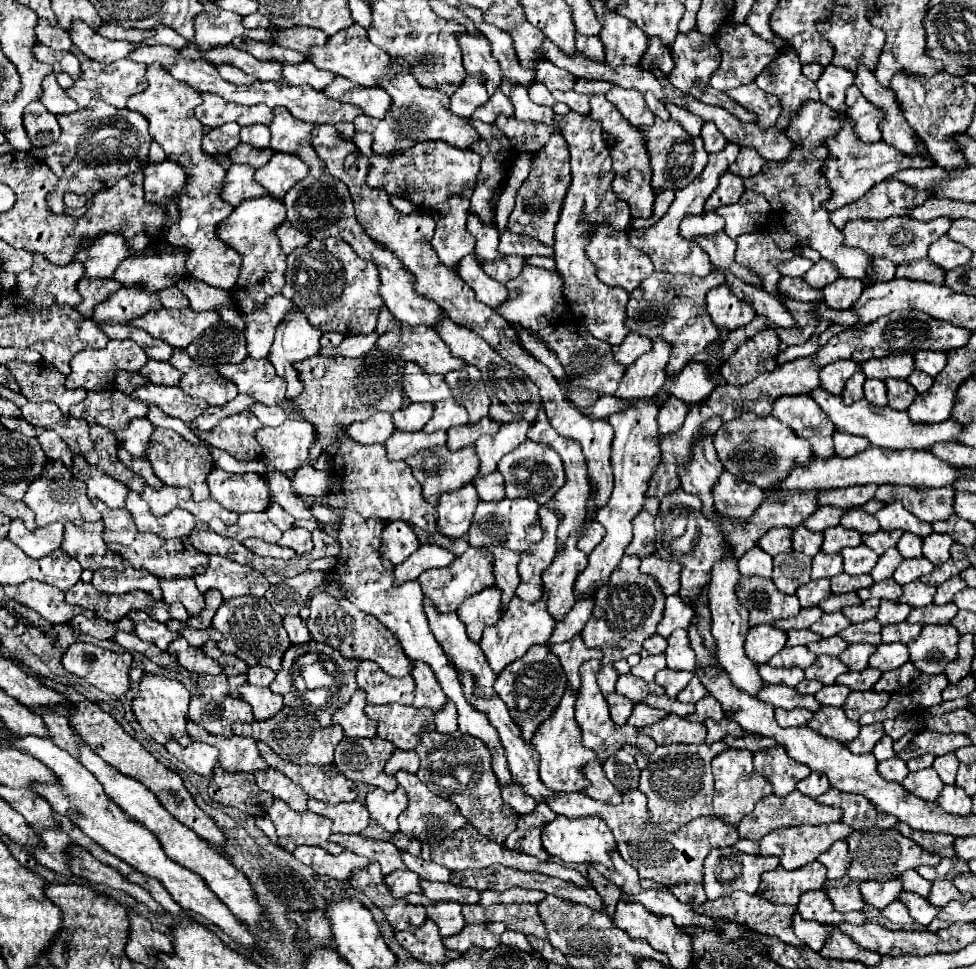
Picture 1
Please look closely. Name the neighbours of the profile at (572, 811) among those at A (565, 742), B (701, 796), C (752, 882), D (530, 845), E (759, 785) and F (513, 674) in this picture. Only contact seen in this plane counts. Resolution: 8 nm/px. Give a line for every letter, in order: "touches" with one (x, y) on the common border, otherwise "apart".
A: touches (570, 792)
B: touches (664, 827)
C: touches (703, 865)
D: apart
E: touches (723, 820)
F: apart

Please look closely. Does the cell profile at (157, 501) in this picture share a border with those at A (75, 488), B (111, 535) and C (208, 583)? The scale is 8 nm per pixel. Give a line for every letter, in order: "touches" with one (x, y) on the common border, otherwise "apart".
A: apart
B: apart
C: apart

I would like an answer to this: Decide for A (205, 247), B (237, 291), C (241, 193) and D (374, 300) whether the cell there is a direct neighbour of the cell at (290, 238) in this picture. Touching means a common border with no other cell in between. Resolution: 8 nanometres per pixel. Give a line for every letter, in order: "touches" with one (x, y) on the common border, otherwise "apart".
A: apart
B: touches (278, 238)
C: apart
D: touches (299, 246)

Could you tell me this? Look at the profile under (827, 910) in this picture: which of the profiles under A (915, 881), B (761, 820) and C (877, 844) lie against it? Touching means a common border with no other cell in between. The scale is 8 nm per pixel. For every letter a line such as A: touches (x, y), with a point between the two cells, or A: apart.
A: apart
B: apart
C: apart

